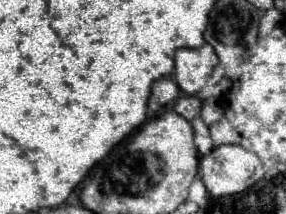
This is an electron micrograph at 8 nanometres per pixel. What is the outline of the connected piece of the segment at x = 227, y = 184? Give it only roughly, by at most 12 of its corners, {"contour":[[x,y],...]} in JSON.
{"contour":[[218,145],[200,159],[216,197],[252,187],[266,173],[242,145]]}

